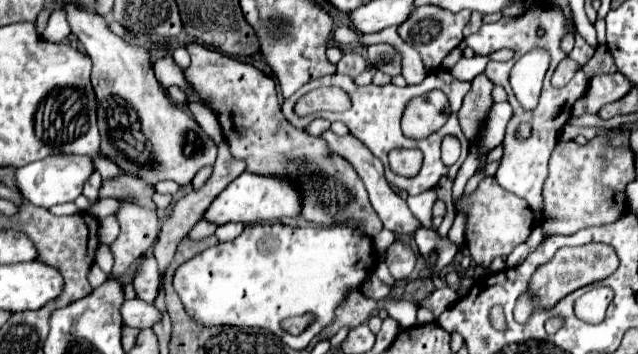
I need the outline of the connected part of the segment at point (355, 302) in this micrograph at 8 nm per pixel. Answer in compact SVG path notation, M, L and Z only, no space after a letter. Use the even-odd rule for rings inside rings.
M351 289L345 297L345 301L335 309L335 323L333 329L325 329L327 337L333 335L333 331L337 333L341 327L357 327L361 323L365 323L377 309L377 301L367 299L361 291Z

